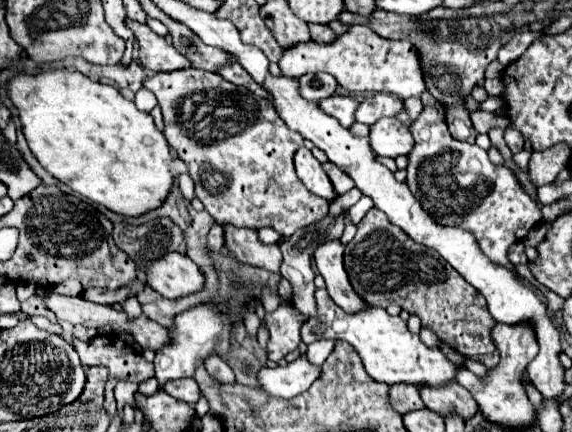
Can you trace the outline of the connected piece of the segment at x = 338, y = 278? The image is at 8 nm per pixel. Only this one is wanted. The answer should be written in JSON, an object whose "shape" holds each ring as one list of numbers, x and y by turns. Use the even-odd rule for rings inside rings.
{"shape":[[329,240,315,250,313,258,319,274,325,278,327,292,335,300,335,304,341,306,345,312,357,312,359,308,363,308,365,302,349,284,347,272,343,268,343,252,345,244,341,244,341,240]]}

